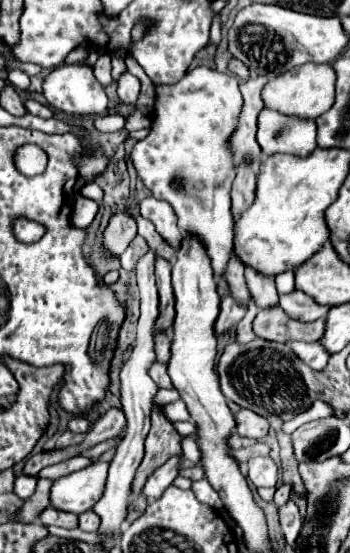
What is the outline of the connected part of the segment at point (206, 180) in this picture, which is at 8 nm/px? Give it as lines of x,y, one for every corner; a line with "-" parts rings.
197,66
179,84
157,86
151,134
139,140
131,152
133,166
151,194
173,206
183,232
197,234
203,240
221,296
229,294
223,274
233,248
229,190
235,170
229,136
237,128
241,104
239,80
233,74

